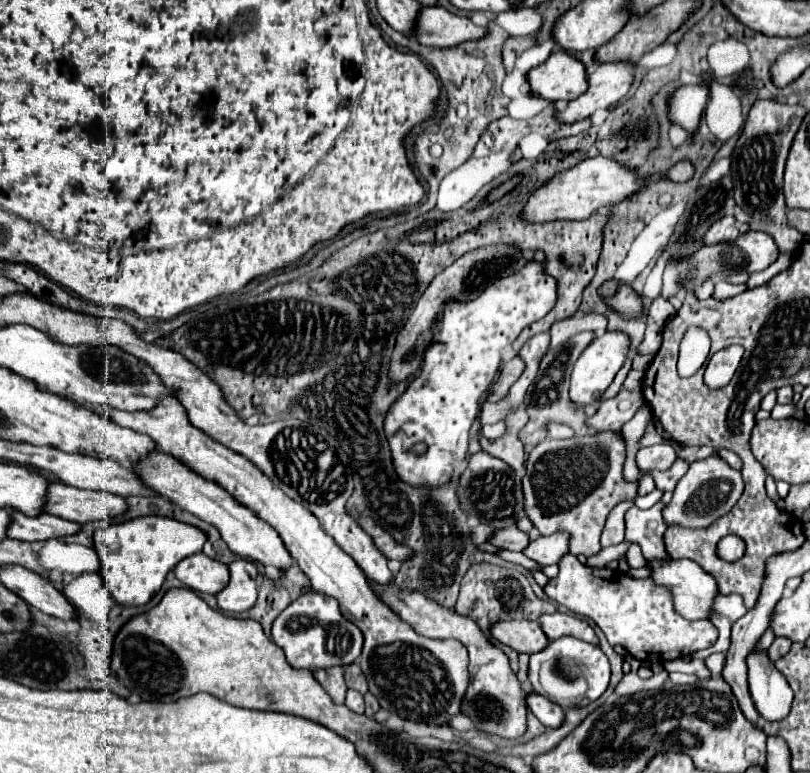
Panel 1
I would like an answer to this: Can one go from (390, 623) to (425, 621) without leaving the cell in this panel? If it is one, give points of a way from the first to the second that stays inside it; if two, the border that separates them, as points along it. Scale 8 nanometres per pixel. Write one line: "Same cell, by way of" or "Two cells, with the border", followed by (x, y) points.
Two cells, with the border (369, 581), (375, 595), (380, 597), (402, 620), (413, 626), (418, 634), (433, 638), (434, 640), (457, 640), (466, 647), (468, 656)

